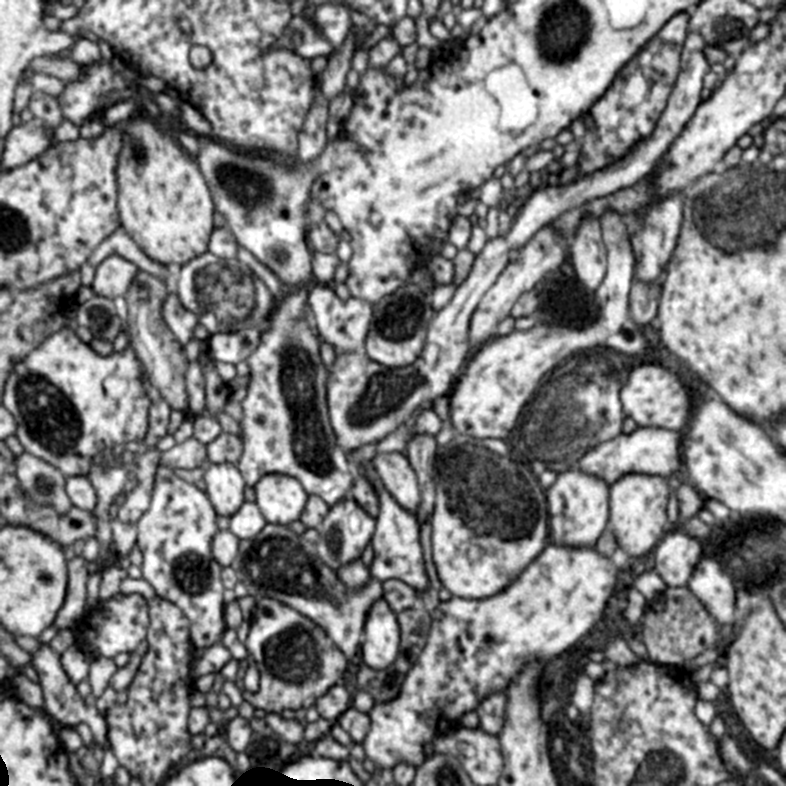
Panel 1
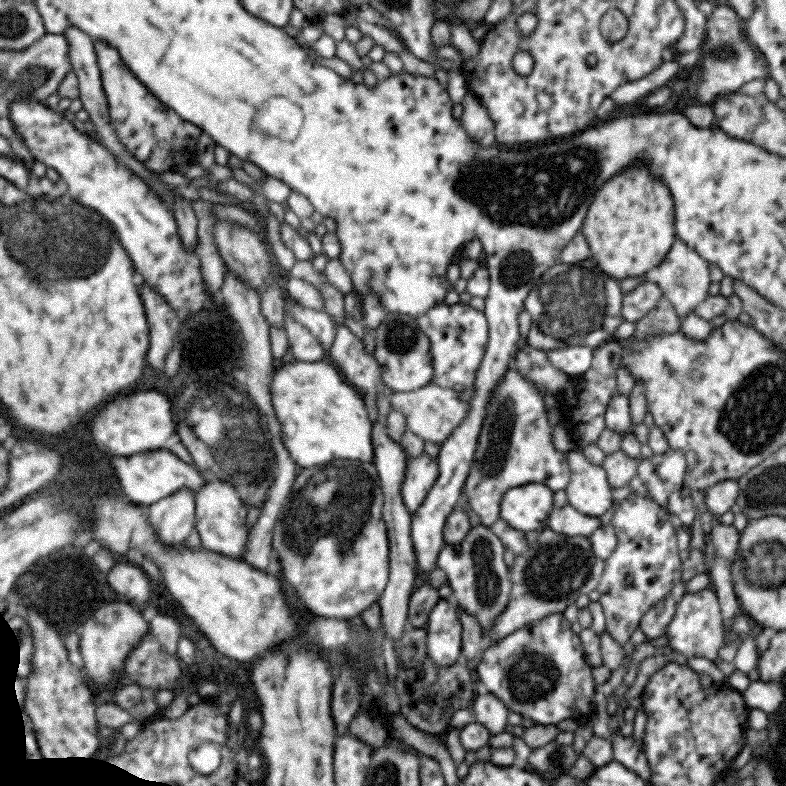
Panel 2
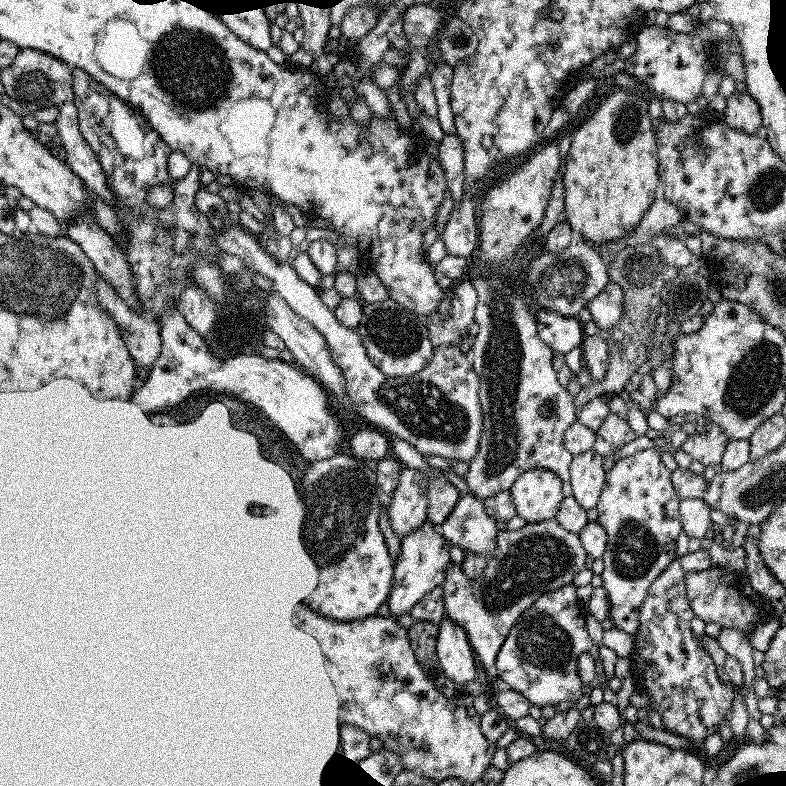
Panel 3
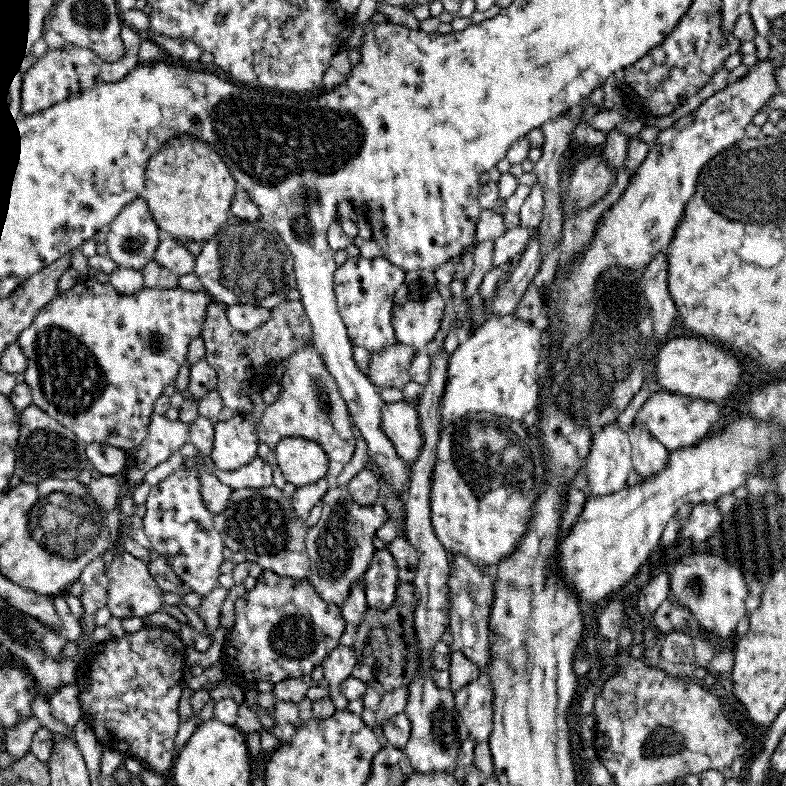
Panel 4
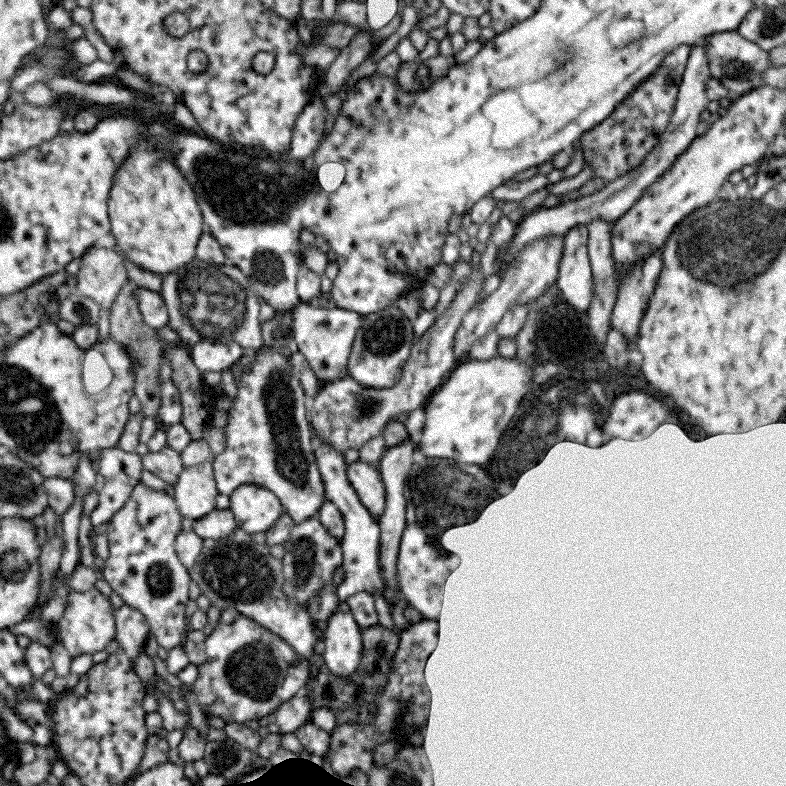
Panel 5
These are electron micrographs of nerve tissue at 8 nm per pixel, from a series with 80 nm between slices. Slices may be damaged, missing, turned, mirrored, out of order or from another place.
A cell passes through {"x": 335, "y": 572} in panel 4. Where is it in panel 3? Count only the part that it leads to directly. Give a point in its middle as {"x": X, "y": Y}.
{"x": 469, "y": 528}

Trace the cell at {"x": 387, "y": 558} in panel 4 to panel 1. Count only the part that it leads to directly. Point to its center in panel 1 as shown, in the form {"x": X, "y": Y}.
{"x": 379, "y": 647}

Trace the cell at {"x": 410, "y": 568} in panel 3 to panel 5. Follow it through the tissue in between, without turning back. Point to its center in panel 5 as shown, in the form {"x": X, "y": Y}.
{"x": 360, "y": 547}

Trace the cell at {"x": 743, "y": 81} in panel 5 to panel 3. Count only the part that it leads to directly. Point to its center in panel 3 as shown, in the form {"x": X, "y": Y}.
{"x": 37, "y": 81}

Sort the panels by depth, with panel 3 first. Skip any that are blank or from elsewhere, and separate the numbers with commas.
3, 1, 5, 2, 4

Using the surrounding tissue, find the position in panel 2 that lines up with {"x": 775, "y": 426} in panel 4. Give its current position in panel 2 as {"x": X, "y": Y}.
{"x": 47, "y": 481}

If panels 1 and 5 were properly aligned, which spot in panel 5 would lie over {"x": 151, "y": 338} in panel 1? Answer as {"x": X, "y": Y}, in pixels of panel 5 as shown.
{"x": 132, "y": 340}

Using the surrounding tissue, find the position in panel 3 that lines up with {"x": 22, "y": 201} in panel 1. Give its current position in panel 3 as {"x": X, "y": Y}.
{"x": 749, "y": 163}

